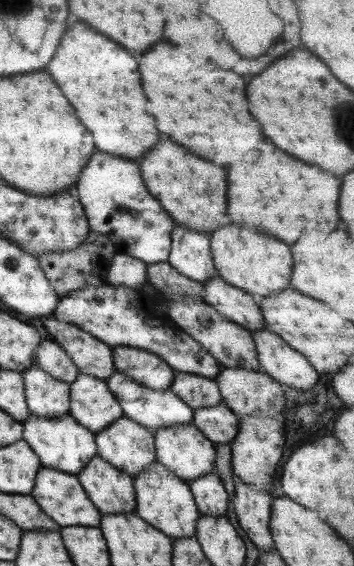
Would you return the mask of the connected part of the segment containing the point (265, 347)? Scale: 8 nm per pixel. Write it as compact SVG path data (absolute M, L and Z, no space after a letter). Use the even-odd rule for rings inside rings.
M267 329L251 331L251 335L261 371L277 384L305 391L317 383L311 364L278 335Z

